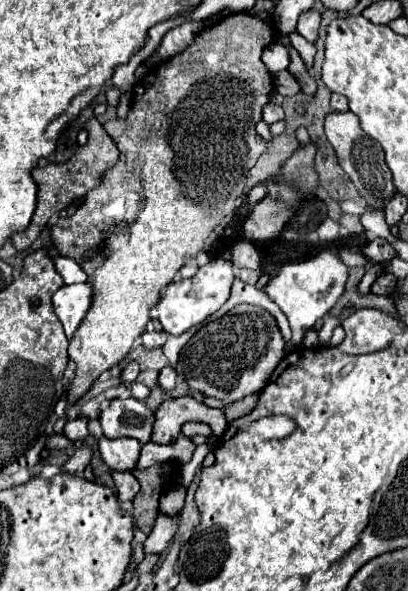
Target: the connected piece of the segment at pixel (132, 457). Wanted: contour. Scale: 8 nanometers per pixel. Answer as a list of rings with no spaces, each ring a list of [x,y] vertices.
[[[102,437],[98,441],[100,457],[112,471],[132,471],[140,457],[140,449],[142,445],[132,437],[122,437],[122,439]]]

